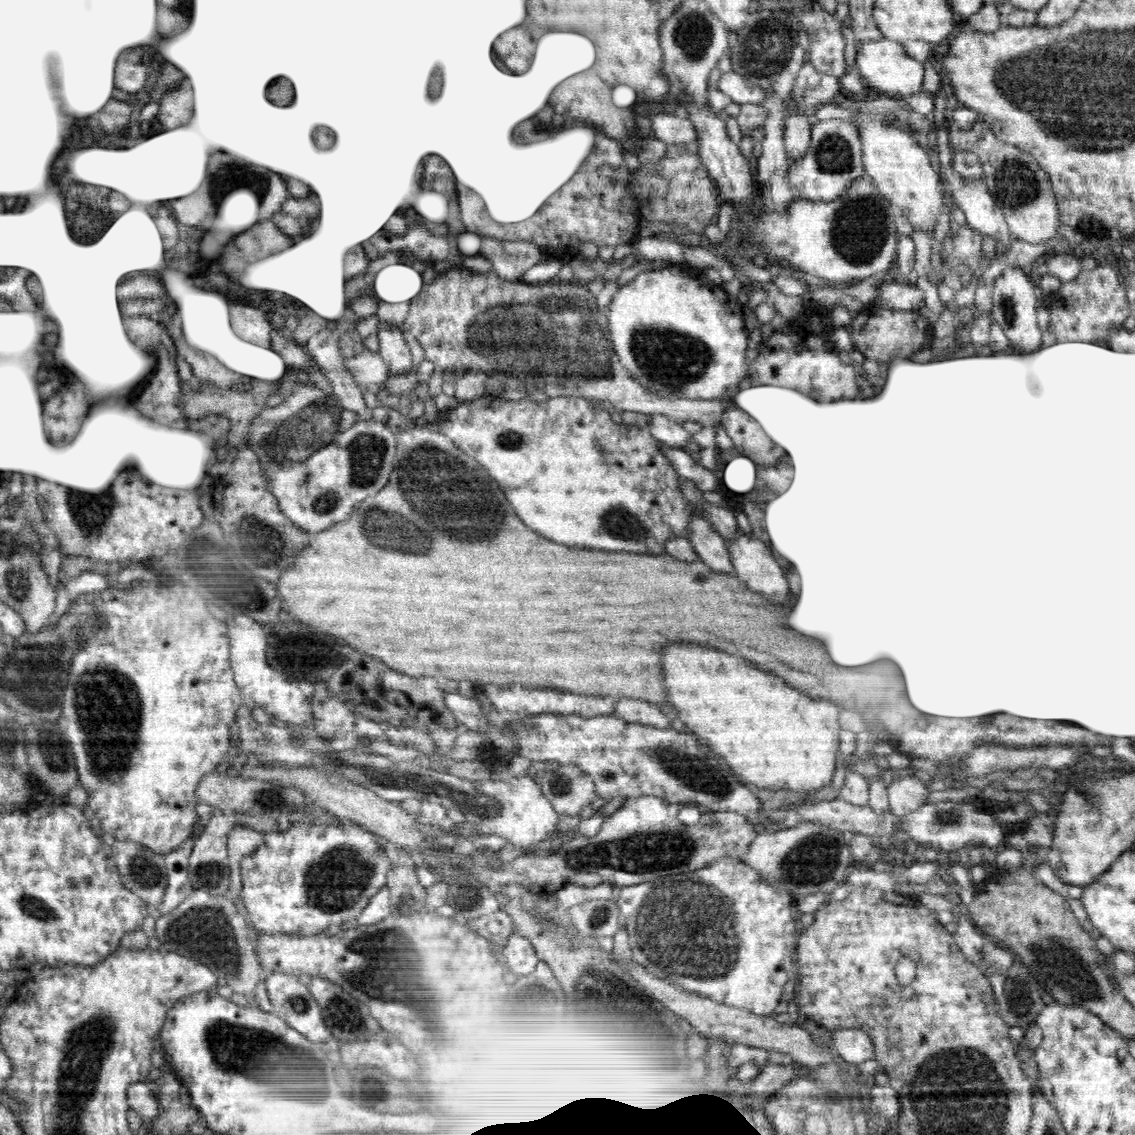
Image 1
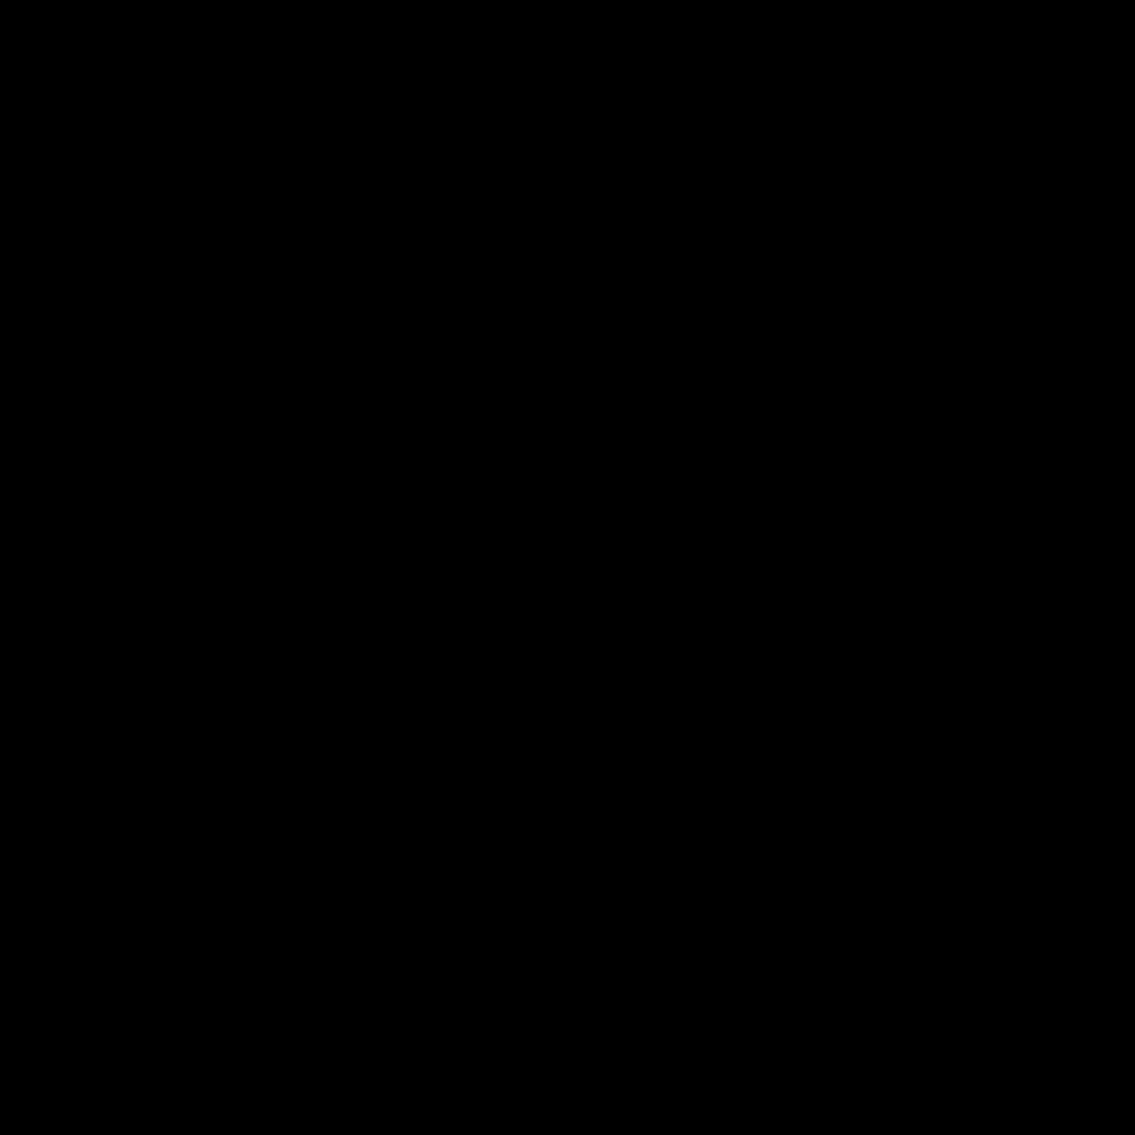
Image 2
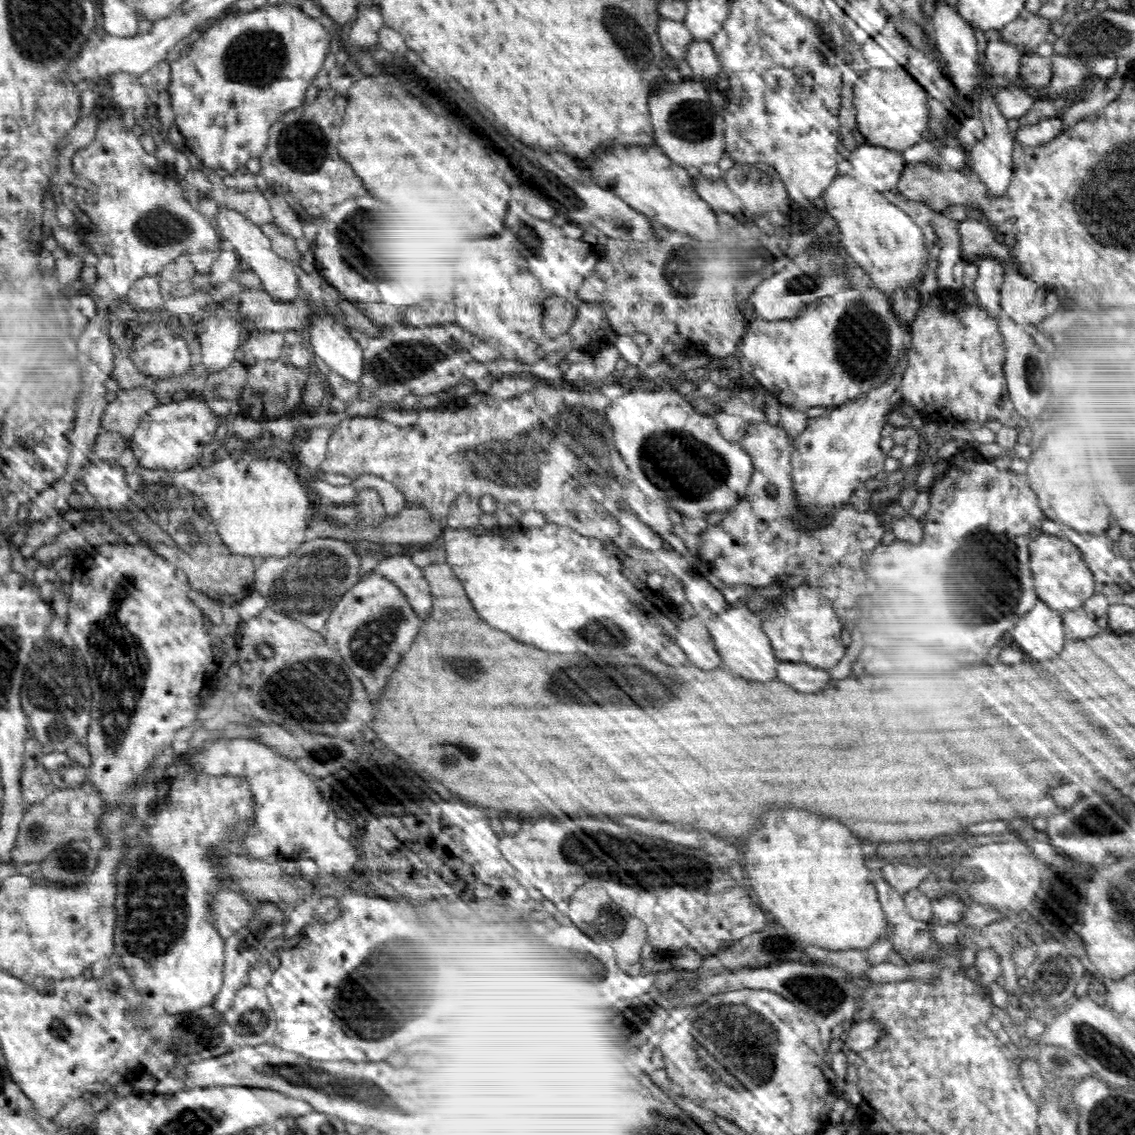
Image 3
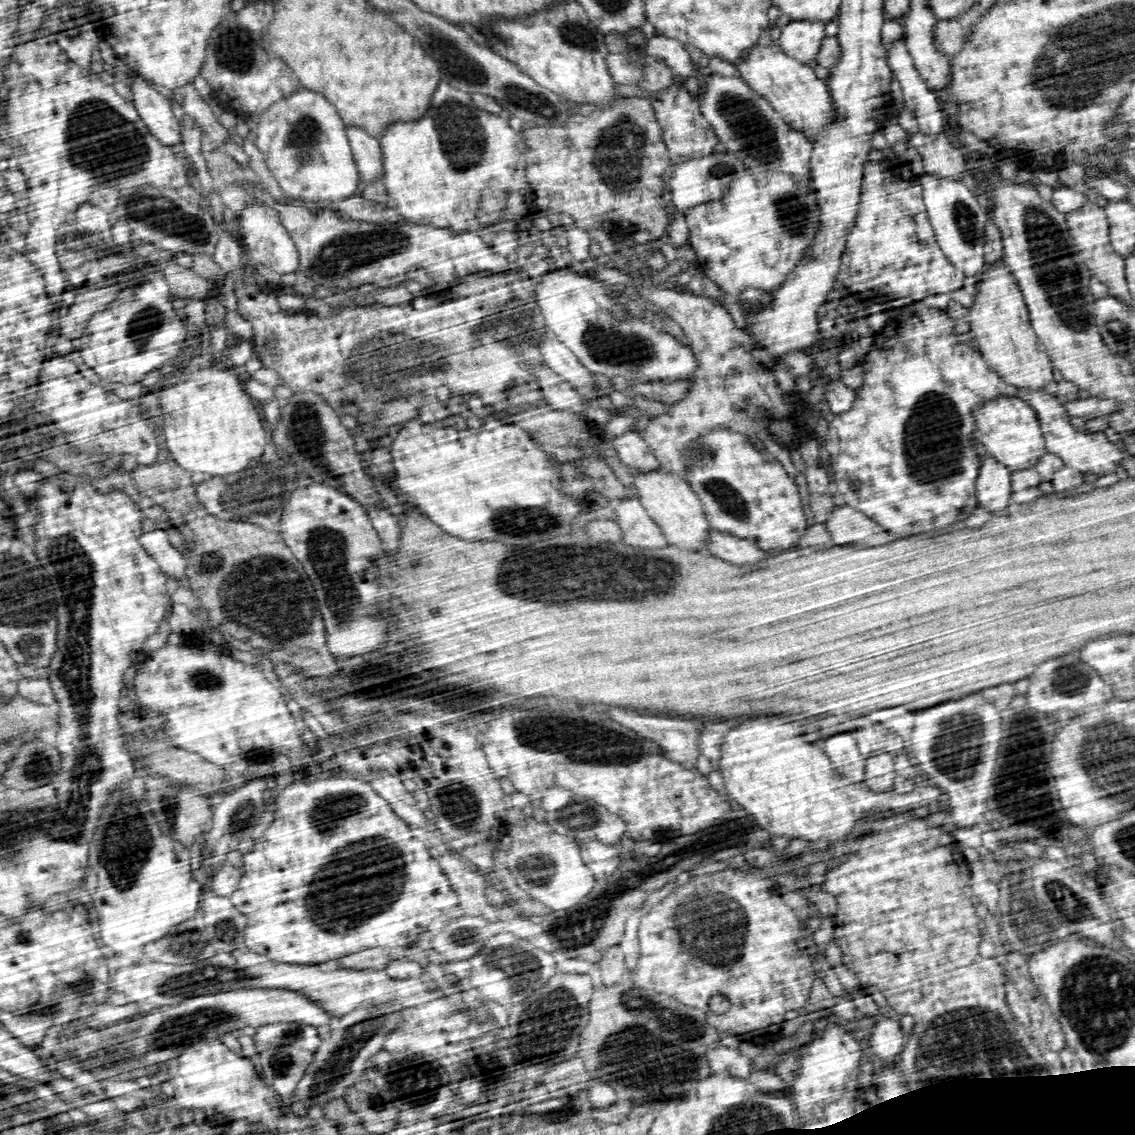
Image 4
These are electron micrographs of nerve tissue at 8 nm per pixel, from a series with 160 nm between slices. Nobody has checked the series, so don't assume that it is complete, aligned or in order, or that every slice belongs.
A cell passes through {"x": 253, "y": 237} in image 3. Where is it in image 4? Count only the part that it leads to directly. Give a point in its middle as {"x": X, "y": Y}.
{"x": 151, "y": 104}

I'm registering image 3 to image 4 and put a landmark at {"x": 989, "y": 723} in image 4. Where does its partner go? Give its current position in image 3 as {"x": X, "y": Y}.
{"x": 1025, "y": 859}

